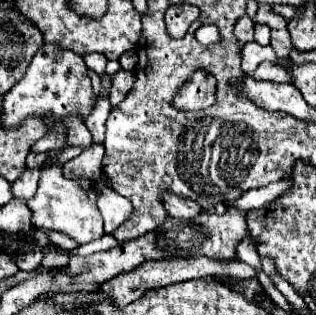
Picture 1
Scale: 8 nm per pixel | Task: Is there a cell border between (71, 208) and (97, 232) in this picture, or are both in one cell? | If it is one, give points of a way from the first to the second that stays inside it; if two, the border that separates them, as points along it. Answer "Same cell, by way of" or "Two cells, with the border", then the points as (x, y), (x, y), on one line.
Same cell, by way of (95, 220)

